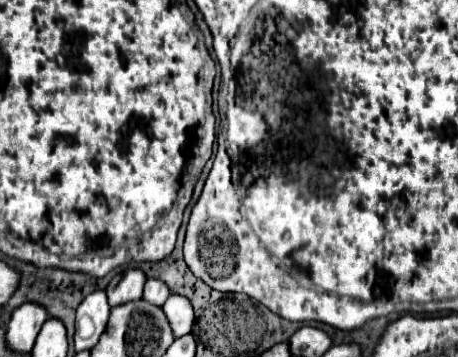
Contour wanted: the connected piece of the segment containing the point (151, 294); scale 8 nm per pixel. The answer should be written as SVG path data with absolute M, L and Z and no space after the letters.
M148 278L146 286L144 286L144 300L148 300L150 304L162 306L166 302L166 298L170 296L170 288L166 286L166 282L158 280L158 278Z

